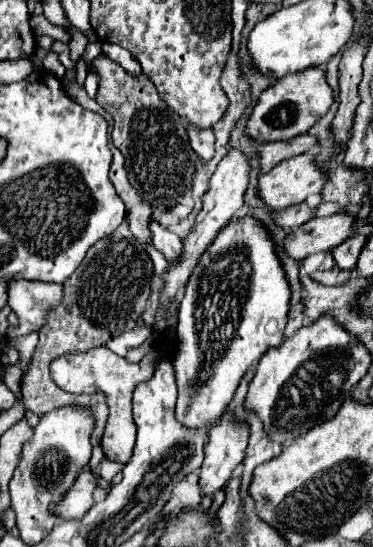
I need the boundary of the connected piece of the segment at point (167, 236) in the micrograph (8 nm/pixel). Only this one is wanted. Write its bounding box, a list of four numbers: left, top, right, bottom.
[149,221,183,261]

